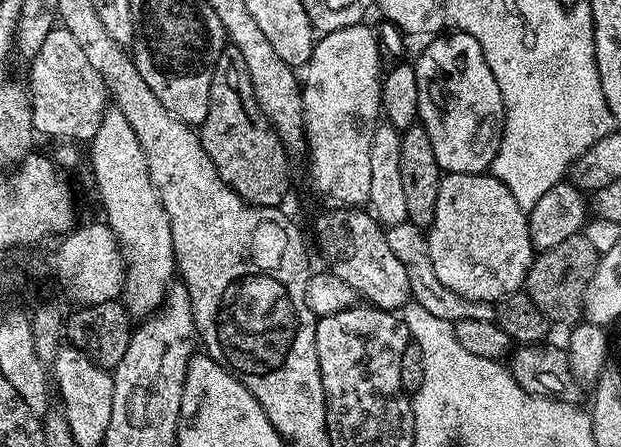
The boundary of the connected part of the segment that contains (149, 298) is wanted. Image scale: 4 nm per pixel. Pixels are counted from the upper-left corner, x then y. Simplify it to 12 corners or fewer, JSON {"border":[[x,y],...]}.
{"border":[[124,113],[90,167],[126,264],[124,306],[149,317],[176,279],[168,213]]}

